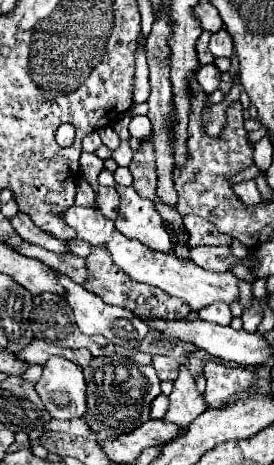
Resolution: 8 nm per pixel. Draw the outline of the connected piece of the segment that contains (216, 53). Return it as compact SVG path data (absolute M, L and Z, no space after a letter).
M220 30L220 32L212 34L212 38L210 38L210 52L212 52L214 58L220 58L220 56L230 58L232 56L234 46L232 46L232 38L230 38L230 34L226 30Z

